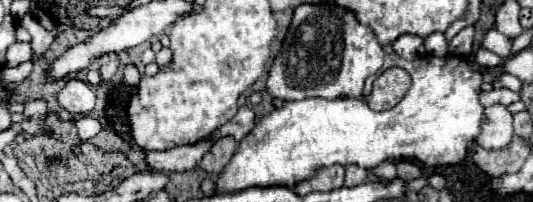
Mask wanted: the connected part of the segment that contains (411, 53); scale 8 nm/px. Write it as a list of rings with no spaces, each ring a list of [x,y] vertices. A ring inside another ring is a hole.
[[[400,35],[394,43],[392,43],[392,49],[404,57],[404,59],[420,59],[426,55],[426,49],[424,49],[424,39],[418,37],[418,35]]]

